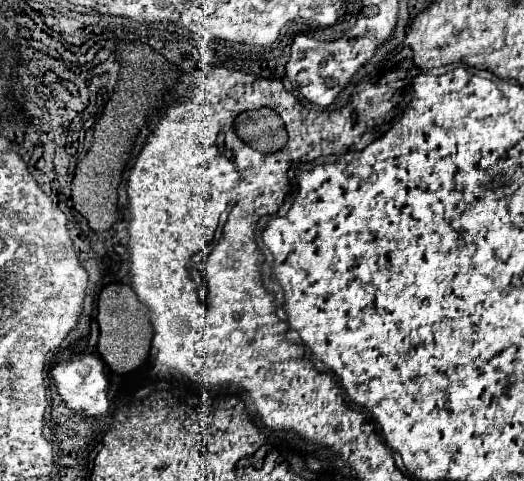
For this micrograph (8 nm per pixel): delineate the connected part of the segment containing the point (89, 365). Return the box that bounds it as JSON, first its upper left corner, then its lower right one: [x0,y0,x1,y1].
[51,351,109,417]

